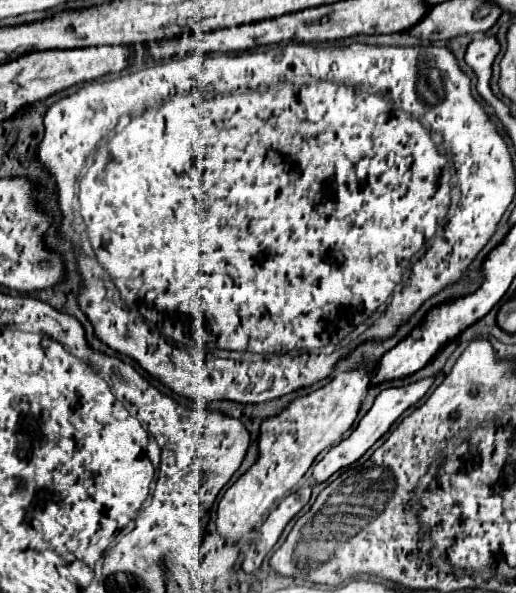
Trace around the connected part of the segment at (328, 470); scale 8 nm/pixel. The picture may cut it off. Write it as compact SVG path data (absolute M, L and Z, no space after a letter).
M424 378L424 380L418 380L418 382L408 384L408 386L402 386L402 388L382 390L380 396L376 398L374 406L368 410L368 414L366 414L366 416L358 422L358 426L354 428L354 432L352 432L348 438L344 438L340 444L332 446L332 448L324 454L324 458L314 466L314 470L312 470L312 480L314 480L314 482L324 482L324 480L328 480L334 472L338 472L338 470L342 470L342 468L354 464L378 438L382 438L382 436L390 430L390 426L392 426L412 404L416 404L416 402L426 394L426 390L430 388L432 380L434 380L434 378Z

